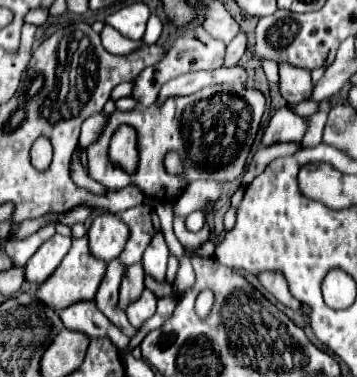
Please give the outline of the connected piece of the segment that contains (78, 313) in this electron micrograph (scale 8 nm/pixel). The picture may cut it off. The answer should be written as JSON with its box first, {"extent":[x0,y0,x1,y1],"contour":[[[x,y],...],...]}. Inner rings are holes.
{"extent":[59,300,129,350],"contour":[[[81,300],[79,304],[71,304],[71,308],[63,308],[59,314],[65,328],[83,332],[91,338],[109,338],[119,350],[123,350],[129,344],[129,338],[115,328],[99,308],[95,308],[95,300]]]}

